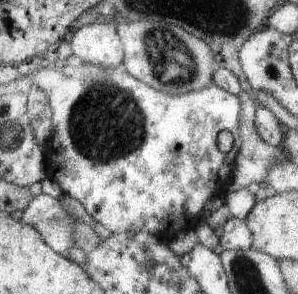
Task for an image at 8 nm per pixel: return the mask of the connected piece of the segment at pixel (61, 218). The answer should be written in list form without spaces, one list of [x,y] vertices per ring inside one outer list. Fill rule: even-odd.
[[[40,193],[31,197],[21,213],[20,221],[37,230],[55,253],[66,257],[66,250],[74,246],[72,232],[77,221],[74,216],[66,214],[59,199]]]

